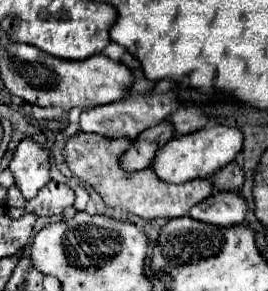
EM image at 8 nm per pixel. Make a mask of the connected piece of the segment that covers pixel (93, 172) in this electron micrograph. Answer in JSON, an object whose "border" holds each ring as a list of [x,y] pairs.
{"border":[[[81,131],[67,139],[65,149],[63,149],[63,159],[77,179],[91,185],[103,197],[107,207],[125,209],[143,219],[183,217],[189,213],[193,205],[197,205],[199,201],[207,199],[213,193],[213,189],[209,189],[209,179],[189,181],[189,185],[161,185],[161,181],[153,177],[153,169],[149,167],[137,173],[125,173],[117,165],[117,161],[131,143],[133,141],[129,139],[105,139],[101,135]]]}

